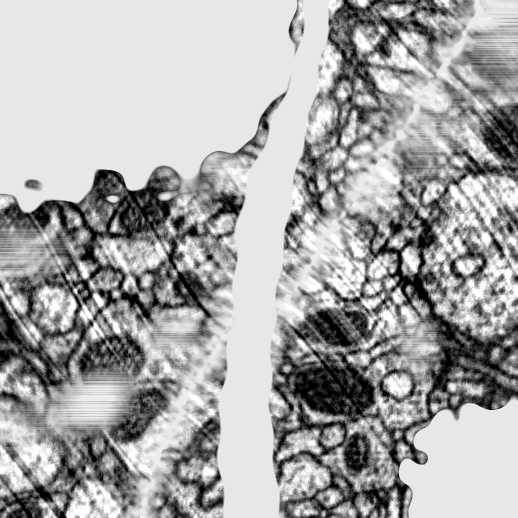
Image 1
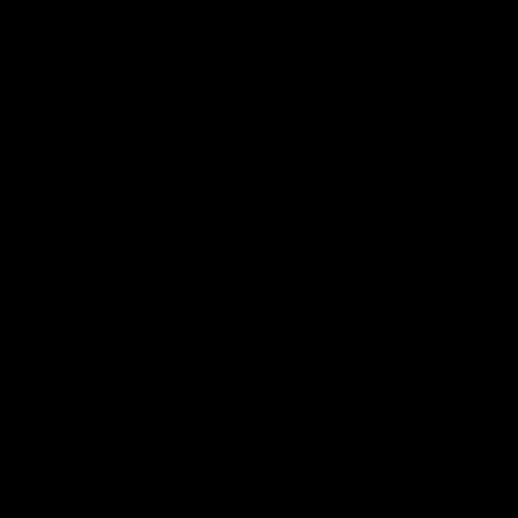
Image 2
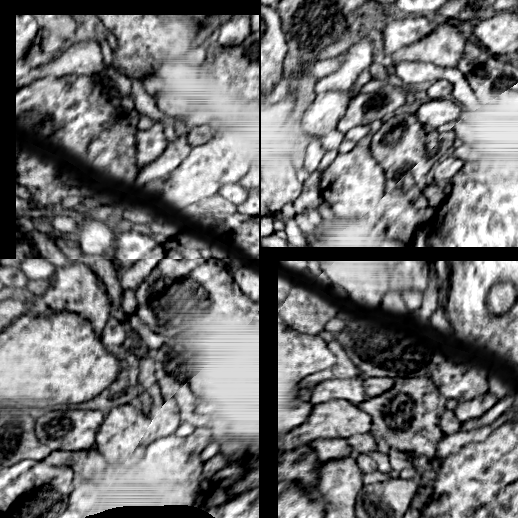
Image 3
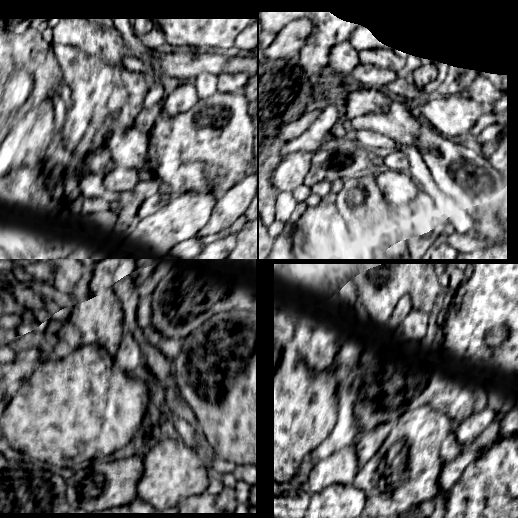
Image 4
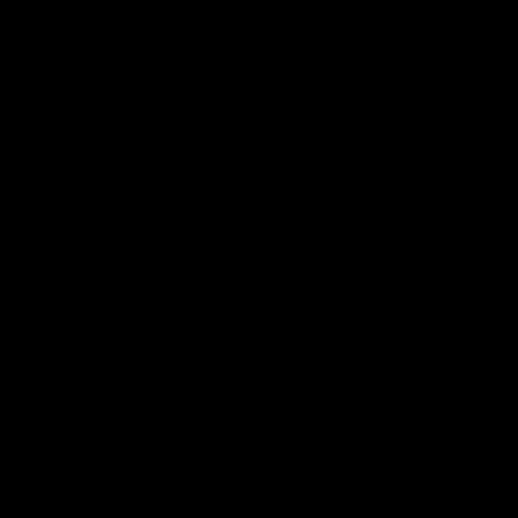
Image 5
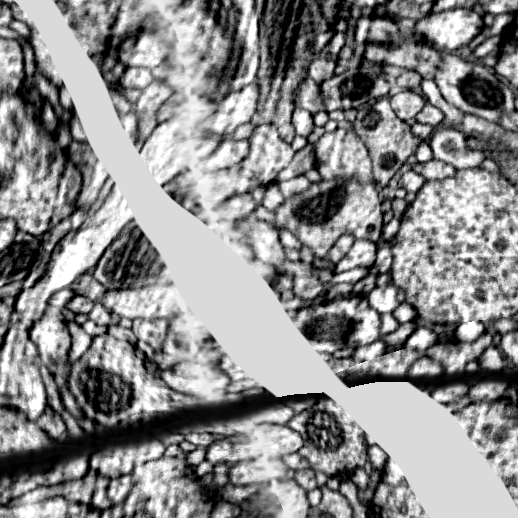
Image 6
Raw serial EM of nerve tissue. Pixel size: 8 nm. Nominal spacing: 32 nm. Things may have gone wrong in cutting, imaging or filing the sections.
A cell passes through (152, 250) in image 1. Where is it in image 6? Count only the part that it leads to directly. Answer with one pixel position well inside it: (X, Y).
(151, 304)

